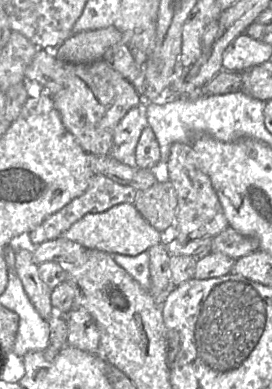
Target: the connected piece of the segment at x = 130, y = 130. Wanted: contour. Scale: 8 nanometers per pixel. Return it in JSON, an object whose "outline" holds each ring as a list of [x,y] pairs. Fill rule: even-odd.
{"outline":[[[142,102],[131,108],[117,125],[109,155],[112,158],[126,164],[134,164],[135,149],[140,135],[149,125],[146,103]]]}

